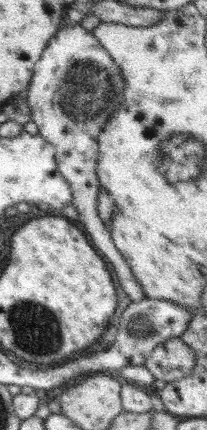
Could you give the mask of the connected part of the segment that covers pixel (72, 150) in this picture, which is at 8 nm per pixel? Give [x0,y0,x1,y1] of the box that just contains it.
[26,23,147,302]

